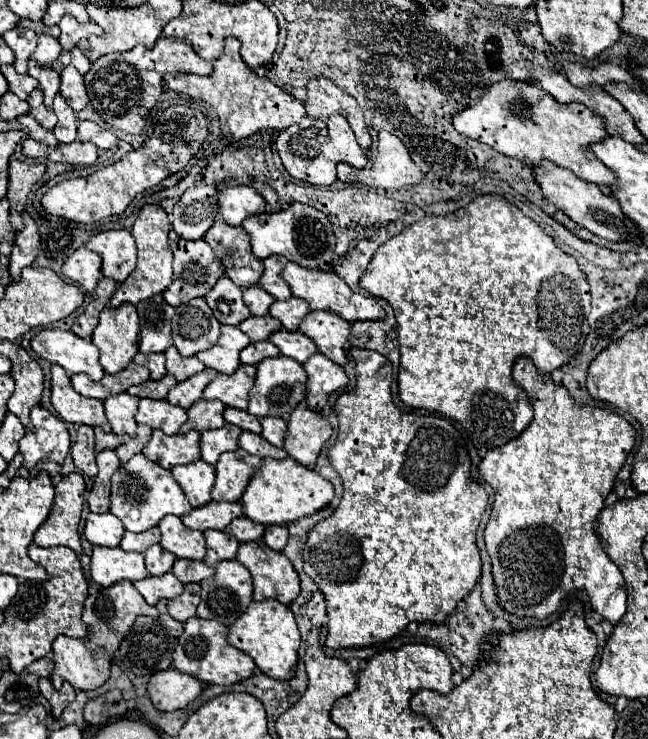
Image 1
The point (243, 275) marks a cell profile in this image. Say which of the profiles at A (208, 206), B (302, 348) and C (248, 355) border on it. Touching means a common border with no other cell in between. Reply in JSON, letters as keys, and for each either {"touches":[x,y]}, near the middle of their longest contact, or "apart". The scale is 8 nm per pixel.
{"A":{"touches":[210,226]},"B":"apart","C":"apart"}

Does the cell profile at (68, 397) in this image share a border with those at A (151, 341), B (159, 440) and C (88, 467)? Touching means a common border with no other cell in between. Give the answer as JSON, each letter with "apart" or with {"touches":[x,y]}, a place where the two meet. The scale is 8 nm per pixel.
{"A":"apart","B":"apart","C":{"touches":[87,424]}}

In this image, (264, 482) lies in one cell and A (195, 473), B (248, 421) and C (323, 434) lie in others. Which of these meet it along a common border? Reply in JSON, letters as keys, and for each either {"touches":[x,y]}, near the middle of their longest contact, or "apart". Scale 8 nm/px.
{"A":"apart","B":"apart","C":{"touches":[298,462]}}

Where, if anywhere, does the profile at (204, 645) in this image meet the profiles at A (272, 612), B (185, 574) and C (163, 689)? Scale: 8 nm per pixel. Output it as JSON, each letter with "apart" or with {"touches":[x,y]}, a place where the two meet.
{"A":{"touches":[239,649]},"B":"apart","C":{"touches":[189,674]}}

